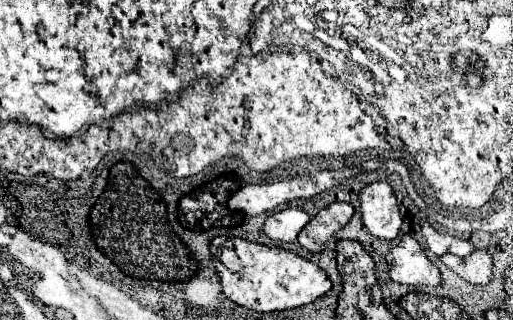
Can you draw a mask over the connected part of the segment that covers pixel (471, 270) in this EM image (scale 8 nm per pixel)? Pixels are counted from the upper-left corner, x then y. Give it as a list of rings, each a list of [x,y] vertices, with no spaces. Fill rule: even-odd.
[[[476,249],[474,253],[470,253],[470,255],[466,255],[466,257],[456,257],[456,255],[442,255],[440,257],[442,259],[442,263],[448,267],[448,269],[452,269],[456,275],[460,275],[460,277],[466,277],[466,281],[470,281],[470,283],[480,283],[480,281],[474,281],[474,279],[478,279],[478,277],[486,277],[486,283],[490,283],[492,281],[492,267],[494,267],[494,261],[492,261],[492,255],[488,253],[488,251],[484,251],[484,249]],[[476,253],[480,255],[480,257],[476,257]],[[478,267],[482,267],[484,269],[484,273],[478,273],[480,269]]]

